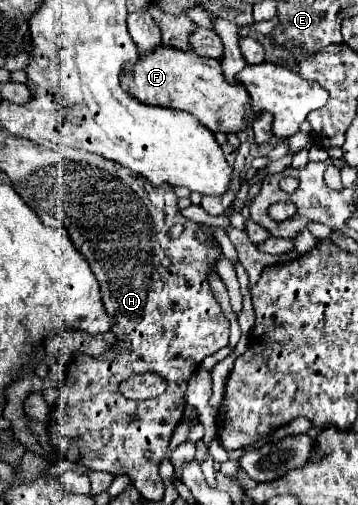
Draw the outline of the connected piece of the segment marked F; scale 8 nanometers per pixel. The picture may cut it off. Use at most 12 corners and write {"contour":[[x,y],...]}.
{"contour":[[158,46],[122,76],[142,104],[244,132],[260,112],[220,62]]}

